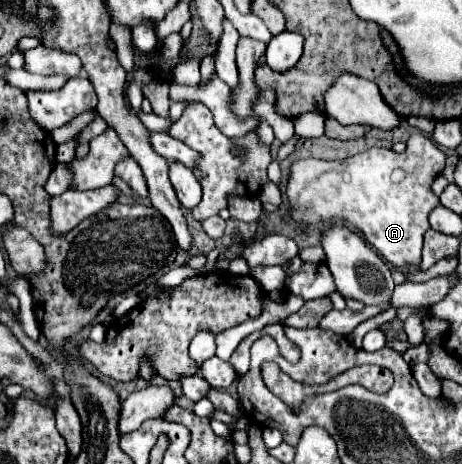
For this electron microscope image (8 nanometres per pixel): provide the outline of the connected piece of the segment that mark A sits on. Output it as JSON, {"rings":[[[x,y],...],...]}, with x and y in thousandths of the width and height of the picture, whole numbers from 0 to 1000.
{"rings":[[[896,284],[870,332],[844,319],[801,319],[784,332],[745,345],[636,345],[619,397],[619,427],[628,435],[615,478],[641,500],[658,500],[667,487],[684,487],[701,474],[758,478],[784,513],[848,573],[900,573],[913,552],[918,500],[931,491],[926,461],[952,444],[952,427],[935,414],[935,392],[961,371],[965,332],[913,284]]]}

